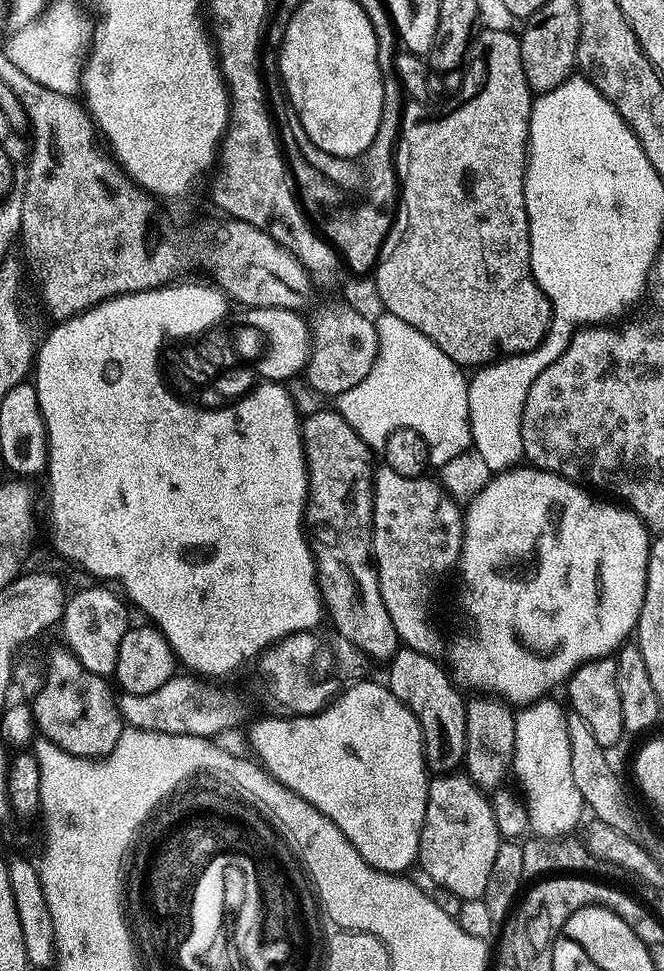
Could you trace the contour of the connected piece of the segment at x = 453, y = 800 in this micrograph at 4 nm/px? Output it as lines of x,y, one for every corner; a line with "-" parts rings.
436,774
429,779
418,868
429,876
432,884
454,890
460,900
481,899
501,842
492,801
468,775

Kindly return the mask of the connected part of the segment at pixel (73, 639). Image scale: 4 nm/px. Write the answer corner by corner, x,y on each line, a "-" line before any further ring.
100,587
104,588
84,588
81,592
73,591
69,595
62,621
65,640
63,643
69,652
76,655
78,662
86,666
86,670
108,678
115,673
118,646
122,646
122,638
128,633
130,621
128,621
128,612
124,609
125,601
108,589
111,587

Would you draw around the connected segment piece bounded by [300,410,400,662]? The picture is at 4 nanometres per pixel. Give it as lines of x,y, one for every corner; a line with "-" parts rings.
312,412
302,420
300,436
304,440
304,461
308,467
308,500
304,509
306,535
316,559
316,584
320,588
323,611
332,619
332,624
339,635
345,636
357,651
369,661
387,662
400,644
386,614
382,594
376,577
376,565
372,559
372,482
374,479
373,449
358,438
354,426
346,422
339,412

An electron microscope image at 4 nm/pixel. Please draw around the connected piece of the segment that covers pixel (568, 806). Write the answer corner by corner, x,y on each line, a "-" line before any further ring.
545,698
537,700
536,703
521,707
516,712
516,725
514,726
514,754
512,755
512,772
514,780
520,783
519,791
525,808
528,810
529,829
537,837
555,836
557,838
567,837
576,828
580,815
586,812
582,794
578,792
571,774
571,744
570,734
567,730
568,712
565,705
560,704
556,698

